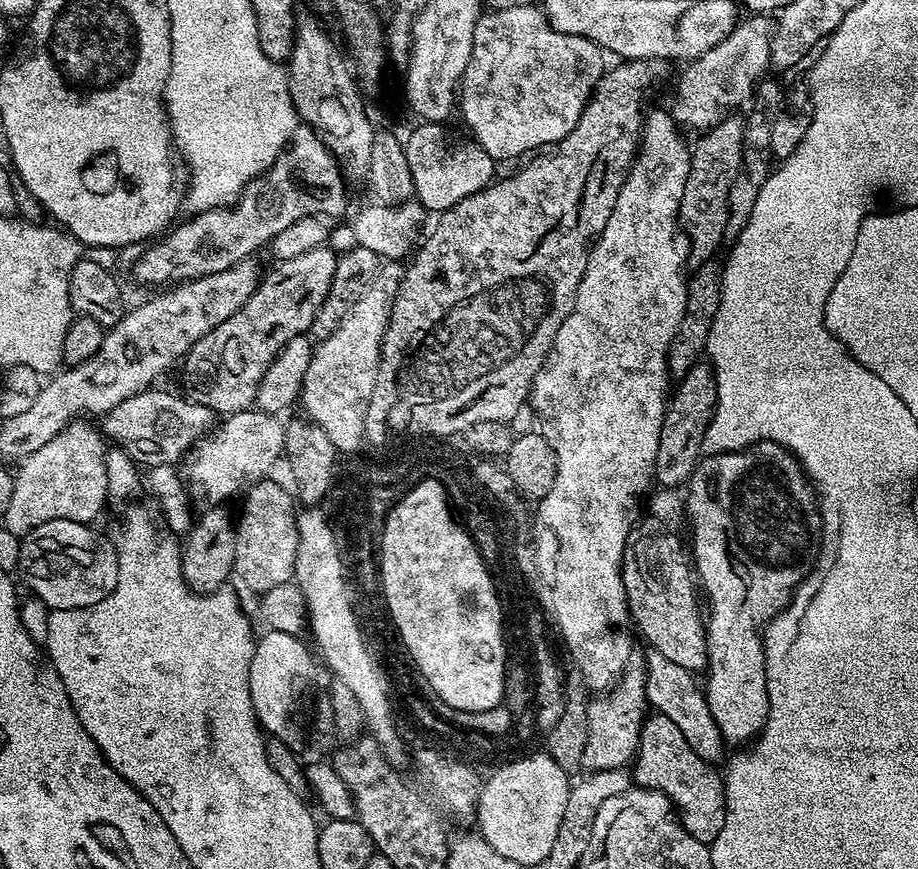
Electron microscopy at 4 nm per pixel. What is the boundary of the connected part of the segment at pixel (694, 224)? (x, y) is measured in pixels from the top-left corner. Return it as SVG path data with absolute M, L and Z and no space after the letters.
M736 114L729 115L703 133L692 148L690 178L686 178L686 194L680 199L680 227L688 236L693 265L699 266L713 259L716 253L712 252L718 251L720 243L726 240L730 185L738 178L742 162L744 123Z

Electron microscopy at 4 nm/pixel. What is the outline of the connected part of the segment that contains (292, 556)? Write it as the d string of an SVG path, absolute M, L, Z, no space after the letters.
M272 479L257 480L247 489L244 509L240 516L238 512L235 521L234 572L237 577L240 575L241 582L255 594L289 583L296 574L300 541L300 528L296 525L298 508L293 493L289 489L288 493L278 481Z

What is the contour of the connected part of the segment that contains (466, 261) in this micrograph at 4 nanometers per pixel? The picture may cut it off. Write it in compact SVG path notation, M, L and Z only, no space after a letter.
M625 60L617 65L617 68L609 67L605 71L585 106L581 120L566 138L562 138L559 144L555 145L554 150L548 152L549 156L540 156L537 160L530 161L525 168L518 169L513 176L508 176L505 180L497 179L480 192L472 193L469 197L462 198L452 208L444 210L439 217L441 220L436 224L436 229L428 237L424 236L422 243L415 249L411 257L412 265L409 268L405 267L400 277L400 285L392 303L392 313L380 343L380 368L386 368L386 374L392 374L392 376L394 376L394 370L400 370L396 376L400 376L402 380L402 388L404 388L402 398L412 398L412 410L416 413L416 416L411 416L408 404L404 404L406 408L396 413L398 420L403 420L405 423L414 421L418 429L432 429L432 438L450 438L453 437L450 435L454 432L463 434L467 428L474 426L477 419L475 415L468 416L468 376L472 380L484 380L484 384L477 386L476 392L484 396L482 419L486 422L509 423L518 410L526 405L532 391L532 379L538 374L549 350L552 349L552 343L558 334L558 326L566 322L574 306L574 298L578 294L582 274L586 274L588 257L592 255L592 245L596 243L597 236L606 226L614 210L614 202L618 202L618 194L622 190L624 180L628 176L628 169L632 167L640 146L640 134L644 130L646 115L644 99L647 98L648 91L656 80L657 65L651 60Z

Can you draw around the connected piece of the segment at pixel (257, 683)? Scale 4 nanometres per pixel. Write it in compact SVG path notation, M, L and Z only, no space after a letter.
M271 629L264 634L256 640L255 652L251 656L248 675L251 704L261 729L298 752L304 744L304 726L299 712L312 682L314 660L299 635Z

